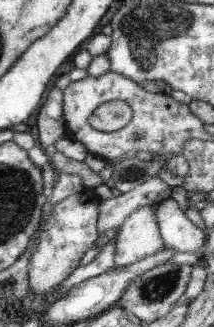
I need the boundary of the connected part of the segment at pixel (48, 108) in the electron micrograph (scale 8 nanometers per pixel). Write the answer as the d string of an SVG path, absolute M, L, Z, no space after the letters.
M54 85L44 106L37 112L37 136L44 148L70 137L63 115L64 94L61 91Z

